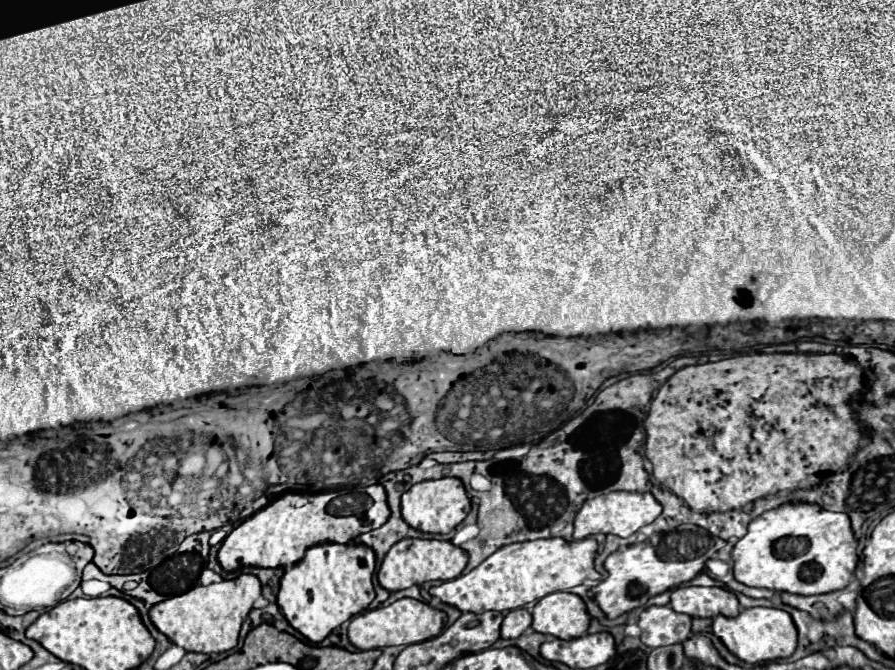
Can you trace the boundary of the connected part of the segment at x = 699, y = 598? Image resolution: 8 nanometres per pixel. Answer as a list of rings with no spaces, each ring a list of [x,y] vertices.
[[[679,586],[671,592],[671,608],[691,618],[715,618],[719,614],[737,616],[741,610],[737,596],[721,586]]]

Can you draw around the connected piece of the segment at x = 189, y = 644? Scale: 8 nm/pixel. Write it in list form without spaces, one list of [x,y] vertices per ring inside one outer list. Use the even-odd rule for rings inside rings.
[[[241,574],[233,580],[221,580],[209,586],[195,586],[183,594],[157,602],[149,610],[149,618],[159,632],[163,632],[173,644],[181,646],[183,650],[219,654],[237,646],[241,624],[259,596],[261,596],[259,578],[253,574]]]

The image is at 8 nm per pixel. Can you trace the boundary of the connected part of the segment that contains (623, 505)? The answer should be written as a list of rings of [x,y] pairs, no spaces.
[[[609,492],[591,500],[585,500],[585,504],[581,506],[581,510],[575,516],[575,532],[573,538],[575,540],[583,540],[587,536],[593,534],[617,534],[621,538],[631,536],[633,532],[637,532],[641,526],[651,524],[657,516],[661,514],[661,504],[653,498],[651,492]]]

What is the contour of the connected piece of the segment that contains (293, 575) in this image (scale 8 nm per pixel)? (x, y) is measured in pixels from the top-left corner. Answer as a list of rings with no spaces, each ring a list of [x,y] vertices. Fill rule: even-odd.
[[[317,544],[305,556],[285,568],[277,604],[287,622],[311,642],[321,642],[331,630],[363,612],[375,598],[375,554],[365,544]]]

